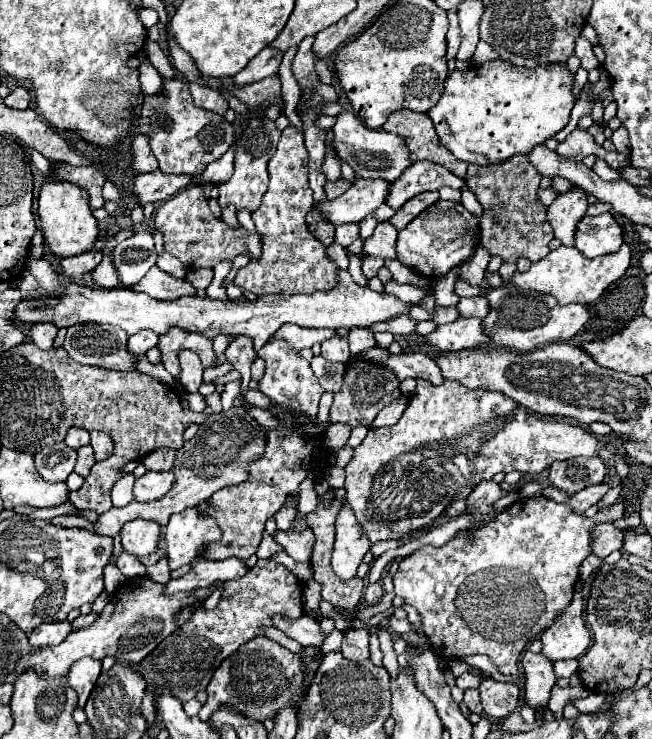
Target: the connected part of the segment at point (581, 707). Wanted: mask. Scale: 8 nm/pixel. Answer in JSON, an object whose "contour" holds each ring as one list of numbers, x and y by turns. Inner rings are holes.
{"contour":[[590,693,588,697,583,699,575,699,571,701,572,704,580,712,595,712,604,703,606,695,603,693]]}

